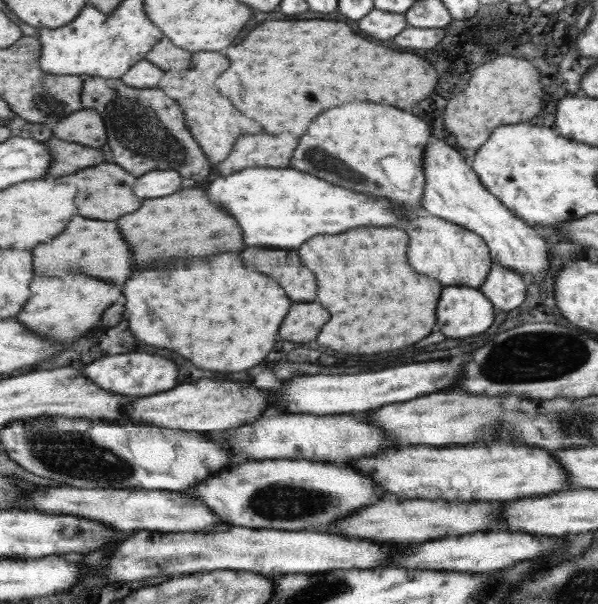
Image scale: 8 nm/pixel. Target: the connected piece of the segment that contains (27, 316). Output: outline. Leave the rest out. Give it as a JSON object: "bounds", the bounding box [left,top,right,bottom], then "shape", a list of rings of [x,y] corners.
{"bounds":[18,274,126,342],"shape":[[[84,274],[66,275],[66,278],[48,278],[48,276],[38,276],[34,278],[34,298],[30,298],[30,306],[24,306],[22,314],[18,314],[18,322],[26,322],[34,334],[42,334],[44,338],[54,338],[54,342],[74,342],[82,334],[86,334],[90,328],[97,325],[96,322],[104,316],[104,312],[109,306],[122,304],[126,308],[126,282],[124,290],[120,292],[114,284],[100,282],[96,278],[84,276]]]}

